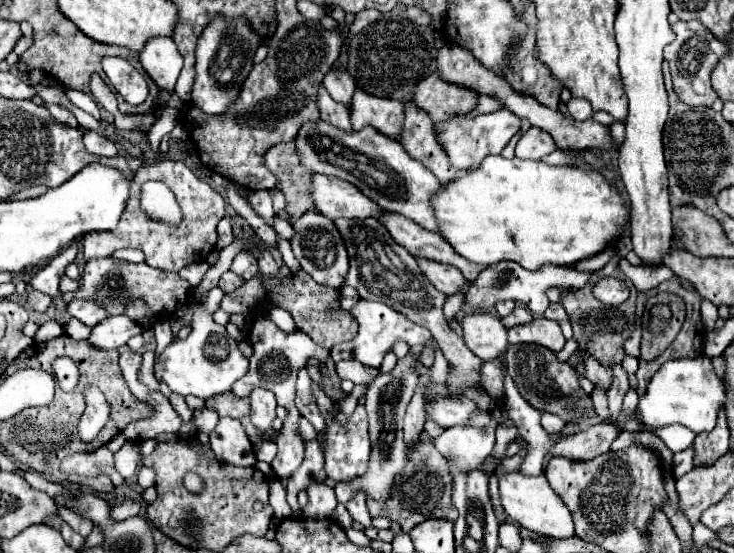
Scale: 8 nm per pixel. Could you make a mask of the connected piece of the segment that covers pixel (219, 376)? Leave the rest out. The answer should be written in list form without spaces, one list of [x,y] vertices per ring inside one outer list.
[[[214,287],[208,291],[204,305],[194,311],[192,333],[186,339],[178,339],[170,343],[158,357],[154,365],[154,373],[160,381],[168,383],[168,387],[178,395],[196,395],[202,399],[210,399],[214,395],[228,393],[232,385],[248,371],[248,359],[238,349],[238,343],[228,335],[226,327],[216,325],[212,321],[212,313],[218,309],[224,291]]]

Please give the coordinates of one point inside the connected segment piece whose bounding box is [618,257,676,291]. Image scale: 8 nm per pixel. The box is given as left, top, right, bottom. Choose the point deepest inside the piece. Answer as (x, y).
(642, 277)

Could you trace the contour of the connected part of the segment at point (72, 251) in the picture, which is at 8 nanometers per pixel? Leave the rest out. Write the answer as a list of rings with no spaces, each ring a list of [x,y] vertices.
[[[82,236],[77,237],[66,251],[58,253],[56,257],[52,257],[50,263],[30,279],[32,289],[36,289],[36,291],[40,291],[40,293],[46,293],[46,295],[50,295],[50,297],[56,297],[56,295],[60,293],[60,291],[58,291],[60,277],[64,275],[66,267],[74,261],[74,257],[76,257],[76,253],[78,253],[81,238]]]

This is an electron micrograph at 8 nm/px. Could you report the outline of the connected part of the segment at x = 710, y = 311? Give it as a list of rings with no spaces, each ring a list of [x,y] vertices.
[[[702,299],[702,321],[706,325],[706,329],[714,329],[716,325],[716,319],[718,319],[718,309],[714,303],[708,303],[708,299]]]

